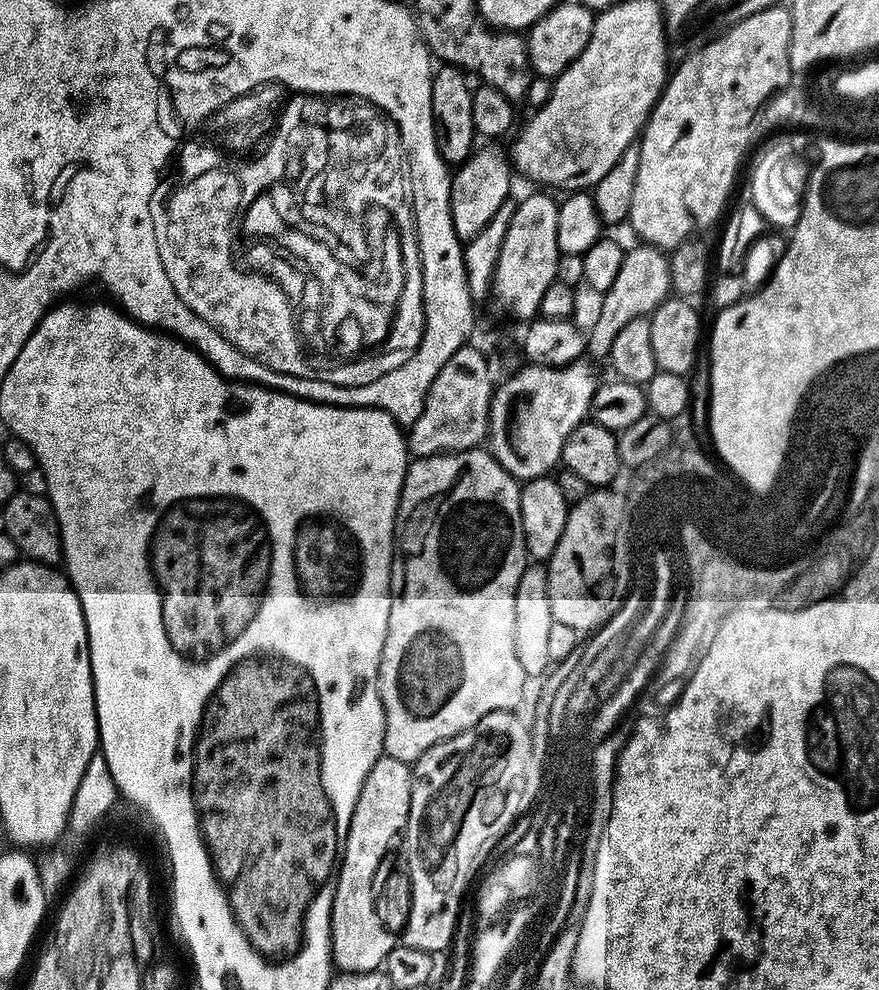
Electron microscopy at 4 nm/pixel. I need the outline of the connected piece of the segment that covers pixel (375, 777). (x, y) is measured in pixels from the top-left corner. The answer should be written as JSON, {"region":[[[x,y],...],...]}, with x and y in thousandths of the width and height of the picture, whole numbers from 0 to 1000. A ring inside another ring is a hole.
{"region":[[[433,763],[430,770],[416,782],[416,790],[412,790],[412,798],[407,810],[403,814],[403,822],[398,826],[396,847],[391,851],[389,868],[380,886],[380,915],[378,916],[378,973],[387,982],[427,982],[441,969],[453,956],[452,942],[440,941],[425,924],[425,898],[429,896],[427,884],[435,875],[435,867],[439,861],[449,858],[456,852],[466,826],[466,794],[469,778],[453,766]]]}

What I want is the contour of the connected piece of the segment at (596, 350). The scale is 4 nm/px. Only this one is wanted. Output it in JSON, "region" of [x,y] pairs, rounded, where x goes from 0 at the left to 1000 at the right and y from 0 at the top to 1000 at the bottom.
{"region":[[[728,244],[725,247],[725,251],[716,249],[711,254],[703,281],[699,281],[699,289],[694,289],[694,293],[689,293],[681,300],[683,316],[679,317],[673,332],[668,332],[667,335],[667,356],[675,365],[686,365],[692,361],[695,351],[699,349],[699,341],[703,341],[709,330],[721,325],[721,321],[741,320],[746,310],[761,302],[765,295],[760,259],[741,246]]]}

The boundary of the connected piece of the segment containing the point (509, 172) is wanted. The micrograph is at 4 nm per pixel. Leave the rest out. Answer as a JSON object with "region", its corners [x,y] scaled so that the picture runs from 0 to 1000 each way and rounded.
{"region":[[[553,145],[548,151],[540,151],[532,162],[520,169],[513,184],[512,214],[518,235],[526,244],[540,240],[573,203],[579,201],[582,178],[585,174],[579,159],[564,145]]]}

